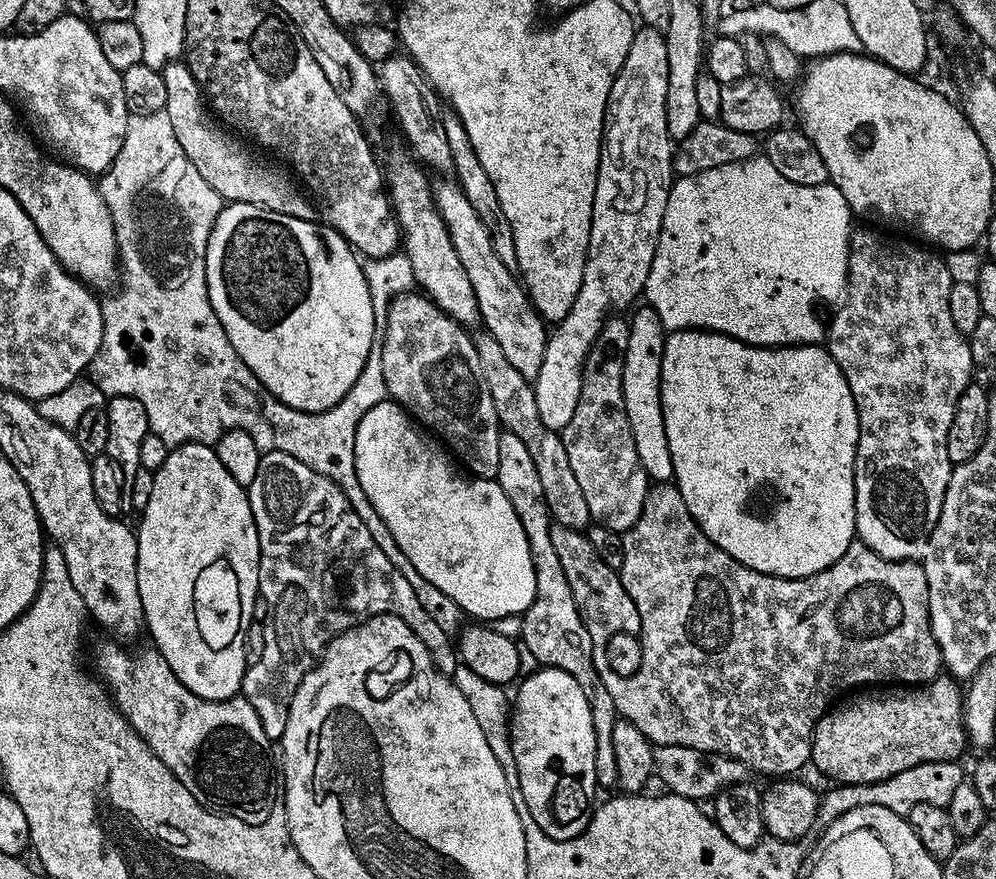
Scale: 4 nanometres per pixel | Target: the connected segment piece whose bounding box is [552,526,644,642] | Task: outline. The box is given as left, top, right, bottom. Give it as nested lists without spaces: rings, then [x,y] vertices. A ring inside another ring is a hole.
[[[553,527],[552,541],[554,550],[558,550],[562,570],[566,570],[566,582],[570,582],[570,590],[574,590],[576,605],[580,608],[584,625],[593,641],[612,640],[615,636],[624,635],[639,637],[644,631],[644,623],[634,598],[626,594],[626,586],[620,581],[619,571],[600,560],[599,550],[582,533],[572,528]]]

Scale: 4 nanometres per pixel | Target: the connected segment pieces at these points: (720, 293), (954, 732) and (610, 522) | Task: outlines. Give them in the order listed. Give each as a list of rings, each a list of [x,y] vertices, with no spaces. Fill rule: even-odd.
[[[753,158],[750,160],[743,160],[742,162],[734,162],[730,166],[718,166],[714,170],[706,170],[699,172],[697,176],[680,176],[672,185],[672,193],[670,194],[670,202],[666,210],[666,218],[664,219],[664,230],[660,236],[660,245],[656,251],[654,258],[654,266],[650,270],[650,278],[648,279],[648,286],[646,289],[646,300],[650,307],[657,312],[662,318],[665,329],[669,333],[673,332],[687,332],[689,330],[715,330],[722,335],[732,336],[734,339],[741,340],[743,344],[752,344],[756,348],[795,348],[802,344],[821,345],[820,331],[820,315],[818,309],[825,300],[833,300],[835,296],[841,294],[841,289],[845,285],[845,257],[847,256],[847,242],[848,242],[848,223],[849,214],[848,208],[845,207],[844,200],[838,192],[826,188],[792,188],[792,184],[788,184],[788,180],[780,180],[780,176],[776,176],[776,162],[769,160],[760,160],[761,158]]]
[[[942,674],[923,686],[892,686],[887,690],[868,690],[853,695],[849,704],[823,716],[816,727],[816,739],[812,743],[814,768],[840,784],[859,786],[881,783],[926,763],[959,761],[960,755],[970,748],[968,727],[964,724],[966,696],[959,687],[961,685],[951,675]]]
[[[624,407],[617,412],[584,412],[579,408],[562,435],[570,454],[570,466],[574,466],[574,476],[582,486],[582,494],[586,494],[586,512],[612,532],[631,532],[638,518],[642,518],[650,481],[638,458],[638,446]]]

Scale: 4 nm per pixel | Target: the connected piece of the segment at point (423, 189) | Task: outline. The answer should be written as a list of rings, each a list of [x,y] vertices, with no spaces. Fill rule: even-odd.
[[[427,171],[416,178],[418,180],[386,180],[394,211],[400,222],[406,254],[414,266],[416,283],[453,320],[465,326],[476,323],[479,325],[482,320],[479,300],[466,270],[463,269],[462,261],[458,258],[458,251],[451,240],[451,232],[443,220],[443,214],[436,207],[432,192],[433,181]]]

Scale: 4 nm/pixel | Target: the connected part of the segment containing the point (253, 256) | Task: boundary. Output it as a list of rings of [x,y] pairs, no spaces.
[[[229,203],[216,220],[216,225],[210,238],[208,247],[208,285],[217,295],[221,311],[227,319],[230,337],[237,344],[240,353],[244,354],[247,364],[252,364],[260,376],[264,377],[270,390],[286,407],[293,408],[300,413],[309,409],[325,409],[329,405],[337,407],[351,392],[351,388],[363,374],[368,359],[372,356],[376,340],[376,311],[378,305],[372,298],[372,291],[364,273],[364,264],[351,244],[331,226],[319,228],[312,220],[299,220],[270,208],[263,208],[261,204],[233,204]]]

